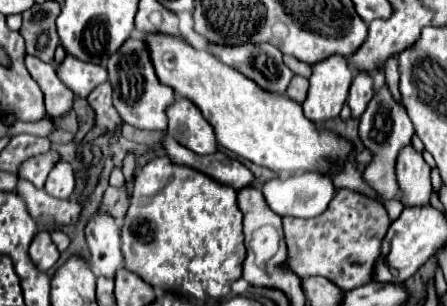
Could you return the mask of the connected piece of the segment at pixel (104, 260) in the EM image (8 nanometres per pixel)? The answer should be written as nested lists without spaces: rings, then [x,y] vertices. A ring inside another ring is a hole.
[[[96,212],[86,226],[86,242],[90,248],[90,268],[96,276],[116,278],[116,272],[124,266],[120,252],[120,226],[102,212]]]

